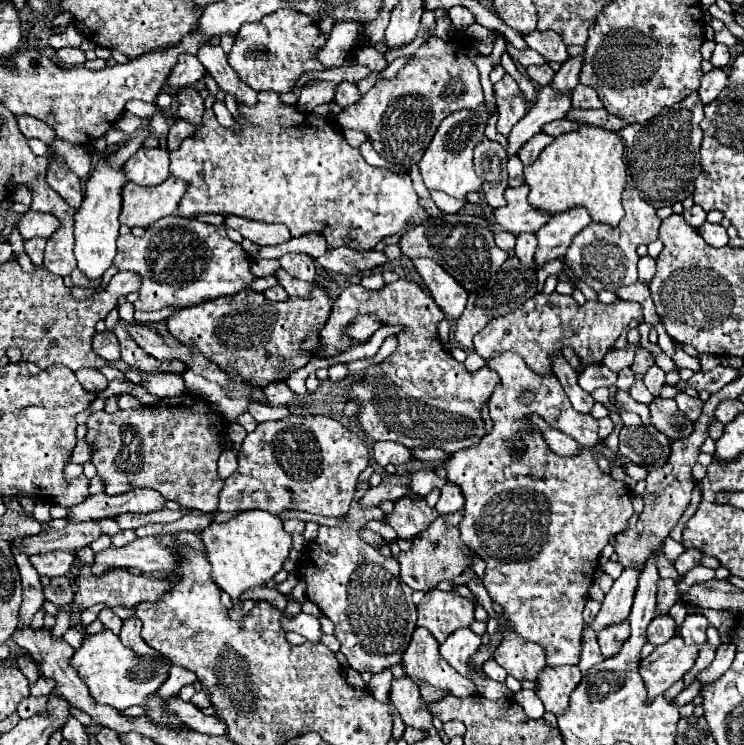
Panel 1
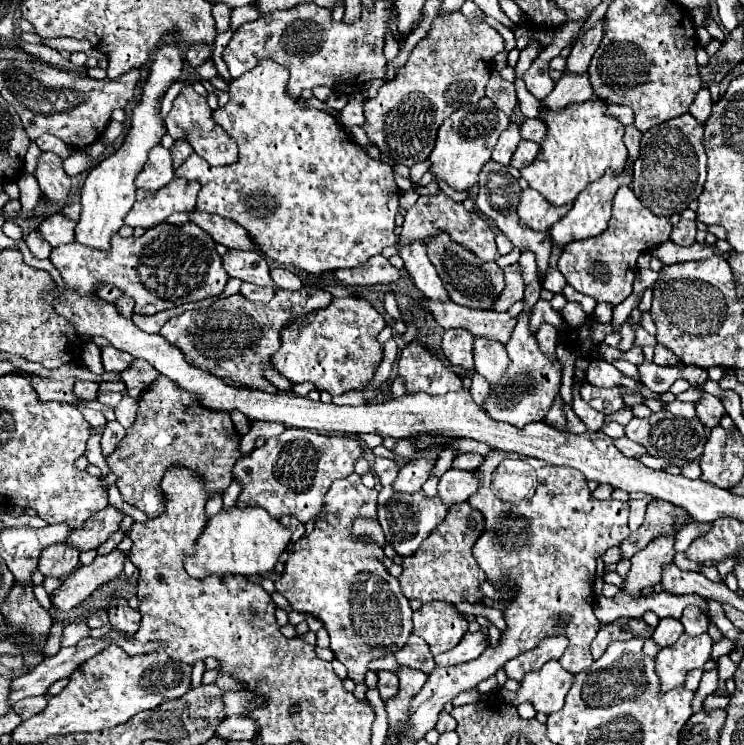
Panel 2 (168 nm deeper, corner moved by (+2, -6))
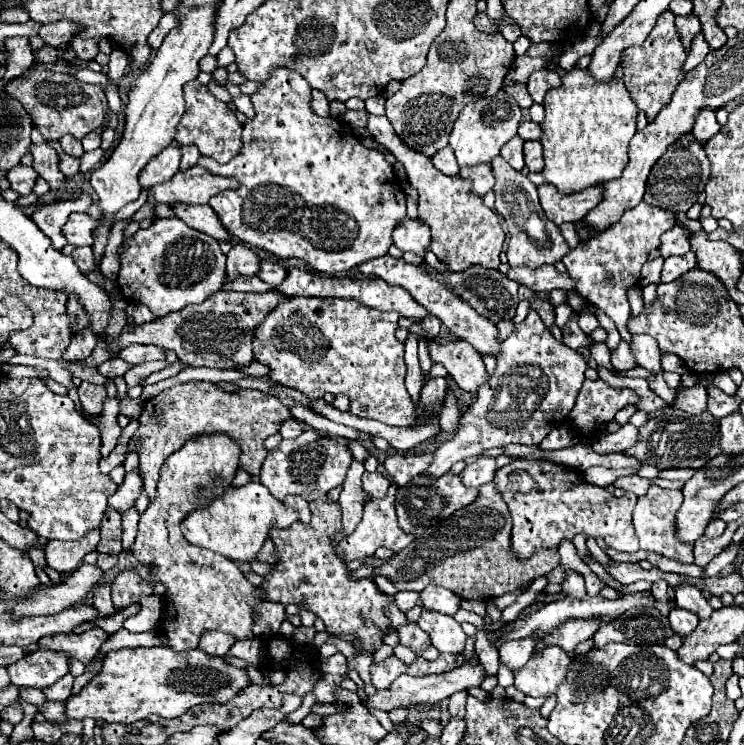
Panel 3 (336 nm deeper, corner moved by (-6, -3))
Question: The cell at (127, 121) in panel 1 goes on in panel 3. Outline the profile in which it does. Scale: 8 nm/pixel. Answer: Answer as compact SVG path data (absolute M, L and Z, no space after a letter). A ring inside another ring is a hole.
M96 148L96 150L92 150L92 152L86 152L80 160L82 160L82 164L80 164L80 170L82 172L90 172L92 168L96 168L100 162L102 162L102 156L104 156L104 150L102 148Z

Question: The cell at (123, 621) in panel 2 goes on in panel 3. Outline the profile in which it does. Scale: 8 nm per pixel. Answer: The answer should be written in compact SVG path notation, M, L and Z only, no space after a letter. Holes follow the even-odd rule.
M124 570L112 582L112 602L116 608L124 608L130 604L140 604L144 598L152 594L152 586L144 582L132 570Z

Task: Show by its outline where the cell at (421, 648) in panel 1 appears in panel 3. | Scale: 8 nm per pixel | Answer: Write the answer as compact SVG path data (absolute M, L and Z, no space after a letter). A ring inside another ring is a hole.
M408 624L408 626L400 626L400 644L410 648L416 656L422 656L422 652L430 646L430 638L424 630L420 630L416 624Z

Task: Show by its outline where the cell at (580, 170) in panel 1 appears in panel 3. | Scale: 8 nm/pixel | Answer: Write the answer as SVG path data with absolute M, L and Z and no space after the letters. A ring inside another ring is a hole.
M572 68L562 76L562 86L546 94L544 108L542 176L546 182L554 184L562 194L574 194L622 174L628 164L628 144L636 134L638 108L620 80L596 82L586 70Z

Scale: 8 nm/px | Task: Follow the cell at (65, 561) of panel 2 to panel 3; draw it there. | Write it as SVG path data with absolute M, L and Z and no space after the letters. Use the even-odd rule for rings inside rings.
M92 530L92 534L88 534L82 540L76 542L62 542L62 540L48 540L48 544L44 546L46 552L46 562L50 568L62 572L62 574L70 574L72 570L76 570L82 564L82 558L96 550L96 544L100 542L100 530Z

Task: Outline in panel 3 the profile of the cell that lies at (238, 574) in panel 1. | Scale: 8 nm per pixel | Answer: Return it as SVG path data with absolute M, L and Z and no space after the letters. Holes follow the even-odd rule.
M250 482L240 488L228 488L208 508L192 512L182 522L184 538L198 548L212 550L234 562L254 562L272 528L284 530L298 520L298 512L276 500L260 482Z

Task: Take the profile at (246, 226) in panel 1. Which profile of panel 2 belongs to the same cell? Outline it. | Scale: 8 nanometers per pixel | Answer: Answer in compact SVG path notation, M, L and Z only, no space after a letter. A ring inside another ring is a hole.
M192 211L190 221L196 223L200 229L204 229L216 243L220 243L228 249L256 249L256 245L248 237L248 233L240 225L236 225L224 217L208 215L202 211Z

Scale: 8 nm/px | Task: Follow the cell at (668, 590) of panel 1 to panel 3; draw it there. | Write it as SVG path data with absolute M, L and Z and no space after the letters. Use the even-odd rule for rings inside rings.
M652 484L648 488L648 492L638 498L638 504L634 508L634 528L636 528L636 536L640 540L640 548L652 550L656 554L662 554L670 560L682 562L682 564L692 564L694 556L692 556L692 546L684 544L684 542L676 542L676 538L672 538L672 522L674 522L674 514L682 504L682 492L680 490L664 490L656 484Z

